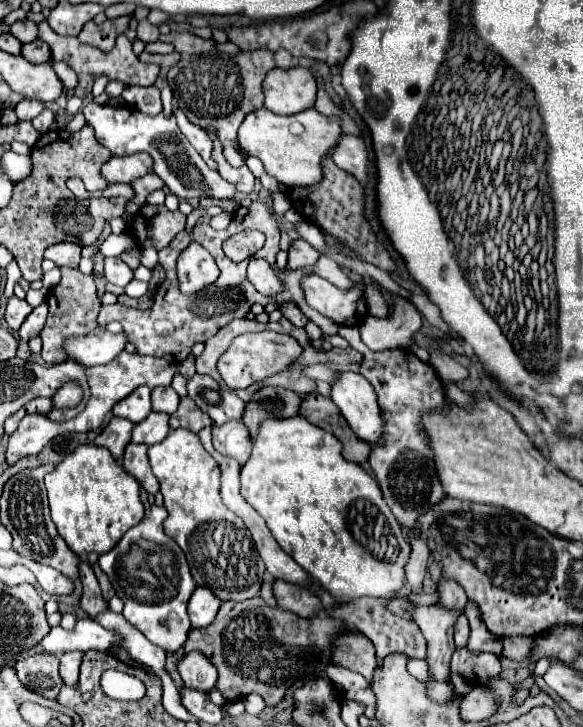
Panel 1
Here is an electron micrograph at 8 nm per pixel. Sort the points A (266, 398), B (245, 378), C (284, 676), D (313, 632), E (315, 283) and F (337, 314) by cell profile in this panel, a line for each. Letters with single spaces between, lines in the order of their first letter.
A
B
C D
E F

